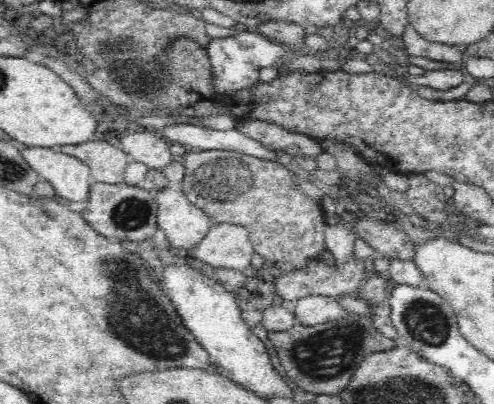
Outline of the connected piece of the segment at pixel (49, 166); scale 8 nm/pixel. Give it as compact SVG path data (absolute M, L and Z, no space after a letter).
M33 145L20 152L42 179L53 184L58 195L69 202L87 201L91 183L86 163L49 147Z

